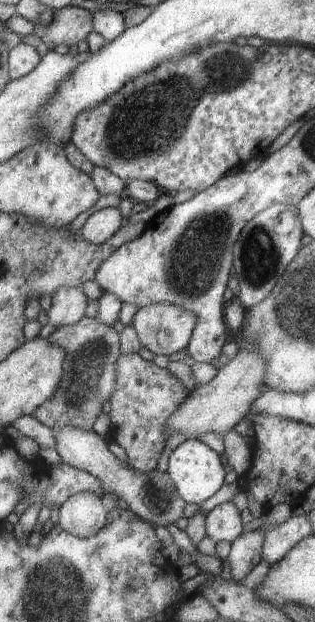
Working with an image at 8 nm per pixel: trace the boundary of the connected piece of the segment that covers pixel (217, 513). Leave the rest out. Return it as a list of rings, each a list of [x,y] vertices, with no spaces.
[[[233,502],[216,506],[206,517],[206,534],[215,542],[232,542],[244,531],[242,512]]]

